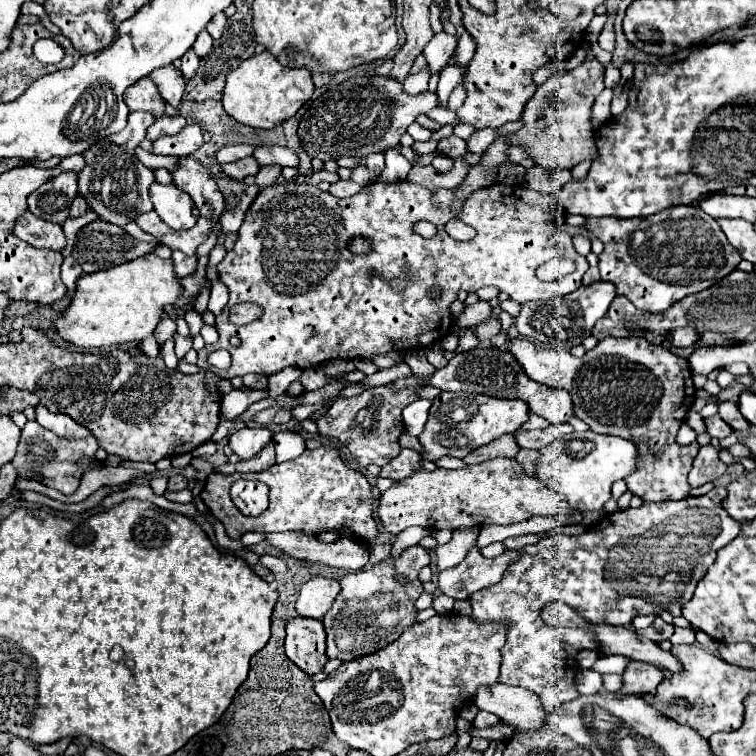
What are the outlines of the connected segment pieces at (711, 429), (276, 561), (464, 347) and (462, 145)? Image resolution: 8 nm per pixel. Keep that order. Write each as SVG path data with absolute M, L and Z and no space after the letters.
M719 415L705 419L705 423L707 423L707 433L709 433L711 437L715 437L715 439L725 439L725 437L731 435L731 431L733 431L731 427L727 427L727 423L725 423Z
M261 555L259 563L263 567L267 567L271 573L283 573L287 569L287 563L281 557L275 557L275 555Z
M465 331L465 333L461 333L461 337L459 337L459 347L455 349L455 355L457 355L457 353L471 351L477 343L479 343L479 341L477 341L477 337L475 337L473 331Z
M455 135L447 137L447 139L441 139L439 145L437 145L437 151L449 159L457 159L461 155L467 153L467 143Z

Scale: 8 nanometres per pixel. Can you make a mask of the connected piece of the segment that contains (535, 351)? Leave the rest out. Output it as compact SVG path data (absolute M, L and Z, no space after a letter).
M607 337L583 357L573 357L563 349L537 347L527 339L509 339L507 349L529 379L569 391L575 405L575 417L585 421L591 431L625 437L637 443L641 451L639 471L625 479L633 495L643 501L675 501L689 497L691 485L687 475L693 467L699 443L679 445L675 441L695 399L691 369L683 357L635 337Z

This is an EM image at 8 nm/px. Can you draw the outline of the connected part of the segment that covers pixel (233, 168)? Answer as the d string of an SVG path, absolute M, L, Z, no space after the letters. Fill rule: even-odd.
M245 157L245 159L233 161L233 163L225 163L225 165L221 165L221 169L227 177L241 181L247 175L255 175L255 171L259 171L259 163L255 163L253 157Z

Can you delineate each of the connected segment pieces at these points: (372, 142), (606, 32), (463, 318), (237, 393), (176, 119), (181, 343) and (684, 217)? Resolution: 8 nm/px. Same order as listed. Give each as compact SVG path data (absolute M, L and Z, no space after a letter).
M351 77L339 85L327 87L305 111L299 123L299 141L311 159L321 159L323 155L331 159L347 157L367 157L369 153L379 153L383 149L395 147L399 135L421 113L429 113L439 105L435 91L423 91L419 95L409 95L403 91L403 83L391 77Z
M607 7L607 23L605 23L599 37L598 44L603 50L613 52L615 48L615 7Z
M477 301L475 305L465 307L463 313L459 313L459 315L455 317L455 327L475 329L477 325L485 323L489 317L491 317L491 307L489 307L489 303L487 303L487 301Z
M235 389L235 391L231 391L229 395L223 397L223 415L227 419L237 419L251 403L255 403L259 399L265 399L265 397L267 397L267 389L263 389L263 391Z
M163 115L163 117L157 117L155 123L147 129L147 139L155 141L155 139L159 139L163 135L175 135L185 125L187 125L187 121L185 121L183 115Z
M175 333L173 339L175 339L175 355L177 355L179 359L183 359L185 353L193 347L193 339L191 339L191 337L183 337L183 335L179 335L179 333Z
M691 205L669 207L661 213L639 219L587 219L585 227L593 231L605 245L603 253L599 255L601 279L613 283L617 287L617 295L627 297L637 309L647 313L661 313L675 301L715 285L719 279L727 277L741 261L739 251L731 247L719 223L711 219L707 213L699 211L699 207Z

